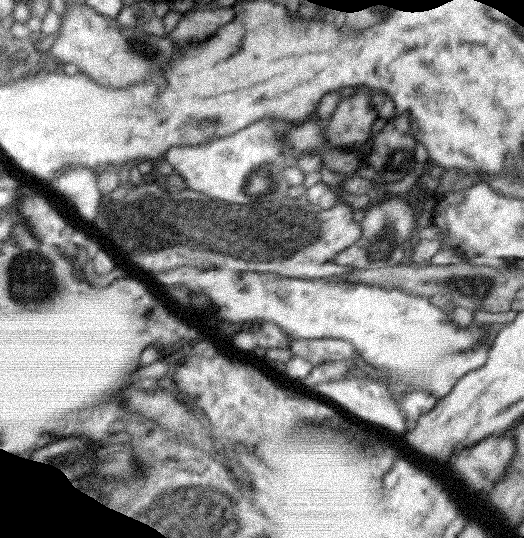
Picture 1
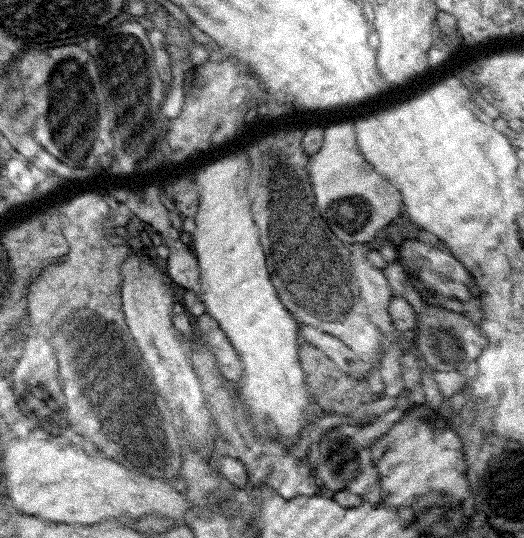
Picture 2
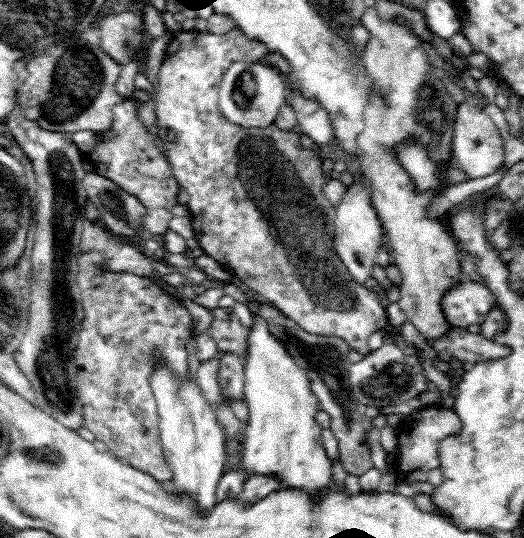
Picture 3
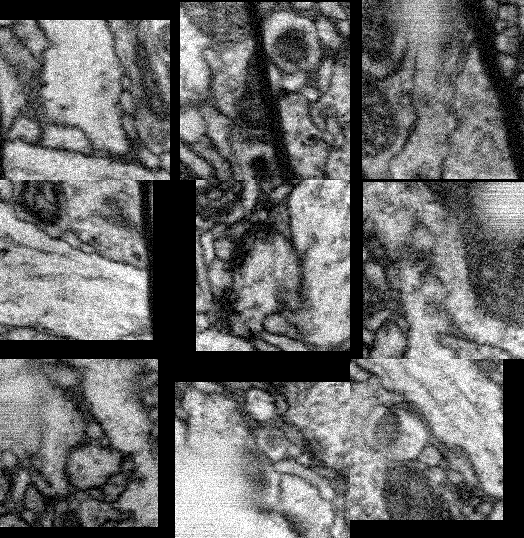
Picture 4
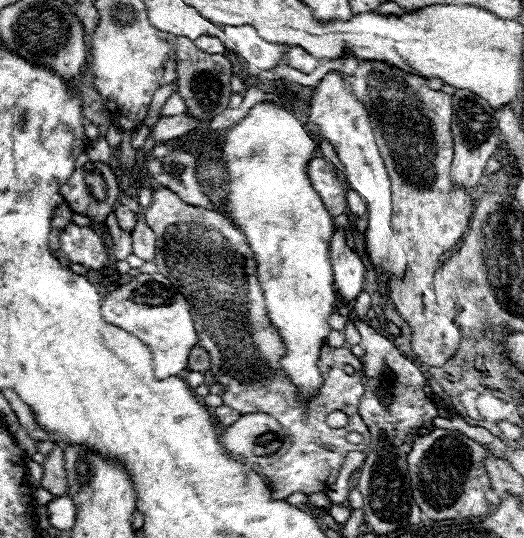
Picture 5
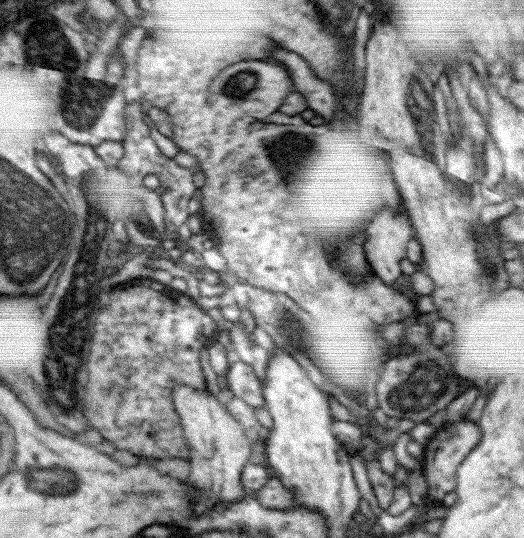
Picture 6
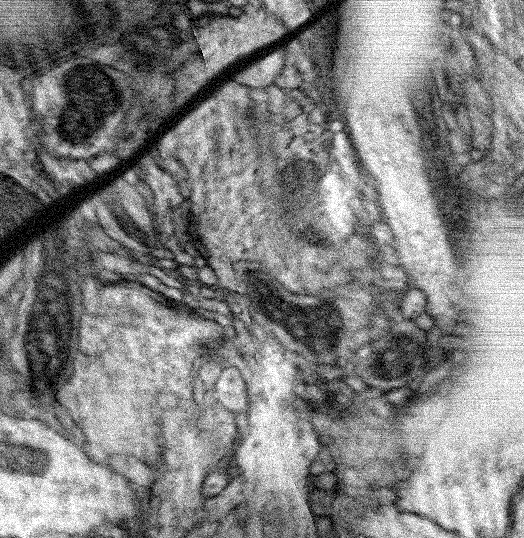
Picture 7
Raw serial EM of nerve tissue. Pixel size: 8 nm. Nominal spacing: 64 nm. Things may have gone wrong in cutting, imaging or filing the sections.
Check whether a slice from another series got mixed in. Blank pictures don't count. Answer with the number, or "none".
none

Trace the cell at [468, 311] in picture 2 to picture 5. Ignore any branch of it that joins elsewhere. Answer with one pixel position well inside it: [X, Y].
[60, 217]

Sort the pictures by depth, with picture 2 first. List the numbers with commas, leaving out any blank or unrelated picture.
2, 5, 1, 4, 3, 6, 7

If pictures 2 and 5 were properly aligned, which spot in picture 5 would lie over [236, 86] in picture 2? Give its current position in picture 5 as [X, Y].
[286, 470]

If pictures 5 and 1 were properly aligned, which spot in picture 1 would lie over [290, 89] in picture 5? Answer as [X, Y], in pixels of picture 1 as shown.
[398, 377]

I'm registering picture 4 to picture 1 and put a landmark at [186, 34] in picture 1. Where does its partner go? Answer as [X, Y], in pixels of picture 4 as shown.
[290, 484]

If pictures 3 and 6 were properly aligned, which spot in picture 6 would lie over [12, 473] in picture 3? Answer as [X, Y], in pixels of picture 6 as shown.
[21, 504]

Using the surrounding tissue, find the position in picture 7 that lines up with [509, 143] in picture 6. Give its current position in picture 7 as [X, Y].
[514, 110]

